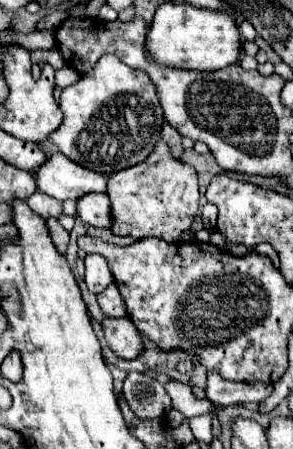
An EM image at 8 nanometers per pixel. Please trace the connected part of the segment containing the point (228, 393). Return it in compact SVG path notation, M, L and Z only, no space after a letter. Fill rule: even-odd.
M207 373L207 399L221 405L241 405L241 403L263 403L273 391L273 385L265 383L231 383L219 377L219 373Z

